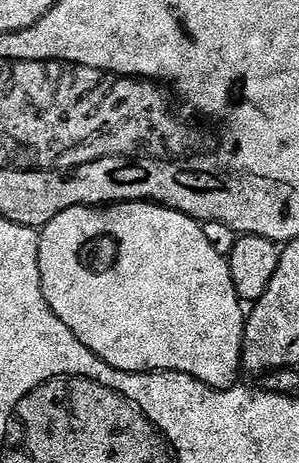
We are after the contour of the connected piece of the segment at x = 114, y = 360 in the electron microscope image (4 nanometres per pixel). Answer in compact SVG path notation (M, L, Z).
M134 201L132 203L110 203L99 207L72 207L59 217L55 217L46 227L40 228L39 241L39 277L43 285L43 297L47 297L47 305L51 305L51 313L75 333L75 337L95 357L99 357L107 365L120 371L148 373L150 371L174 371L187 373L187 377L195 377L195 381L203 381L203 385L213 387L217 391L228 391L238 386L237 374L242 374L241 346L245 340L245 321L247 318L243 300L235 293L235 281L231 281L231 269L228 258L215 253L215 248L203 237L203 226L198 220L187 217L183 213L163 207L159 203Z

